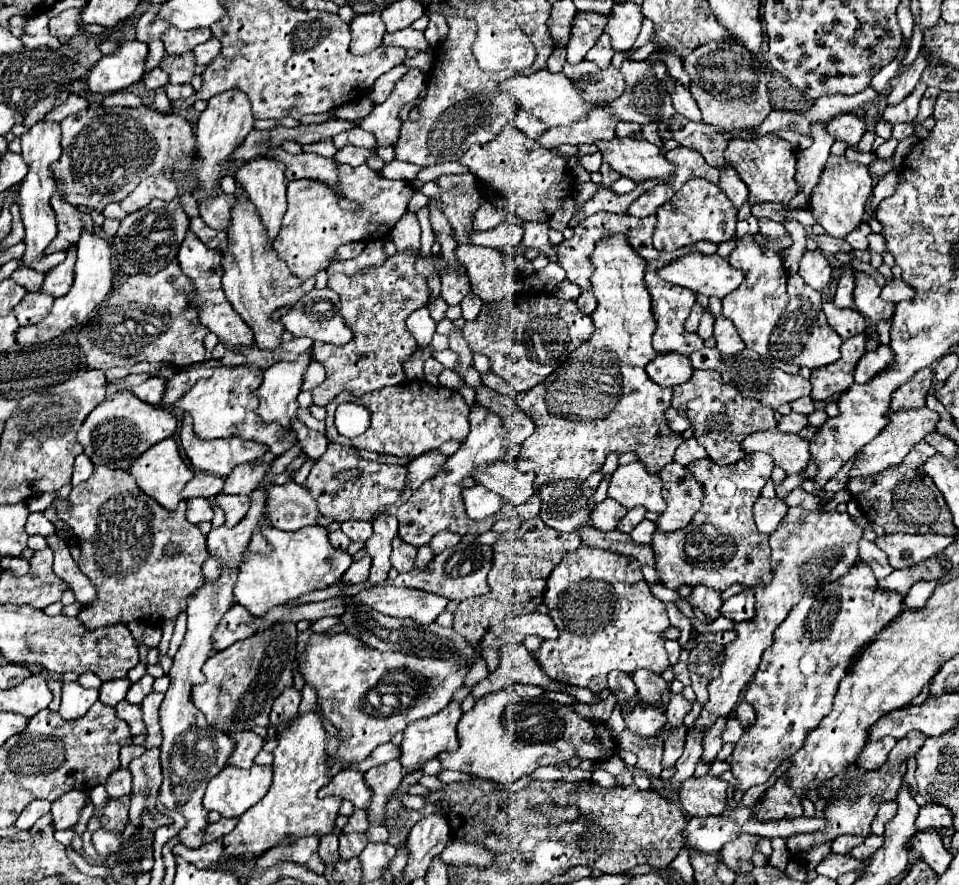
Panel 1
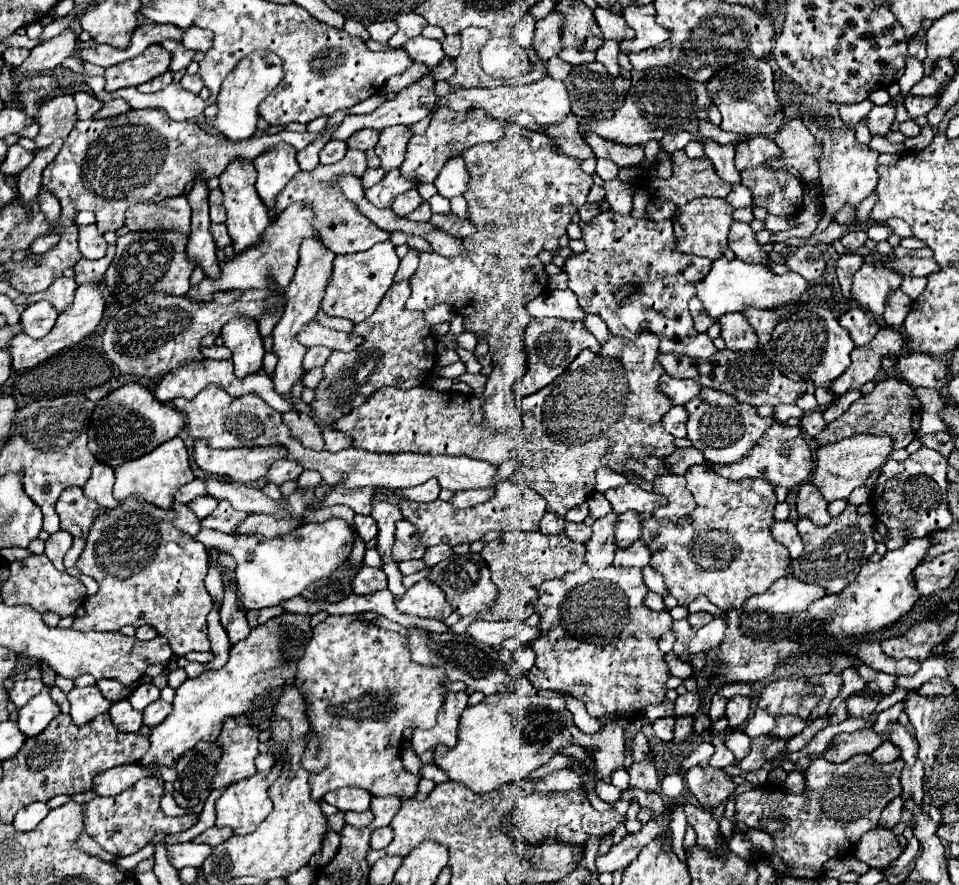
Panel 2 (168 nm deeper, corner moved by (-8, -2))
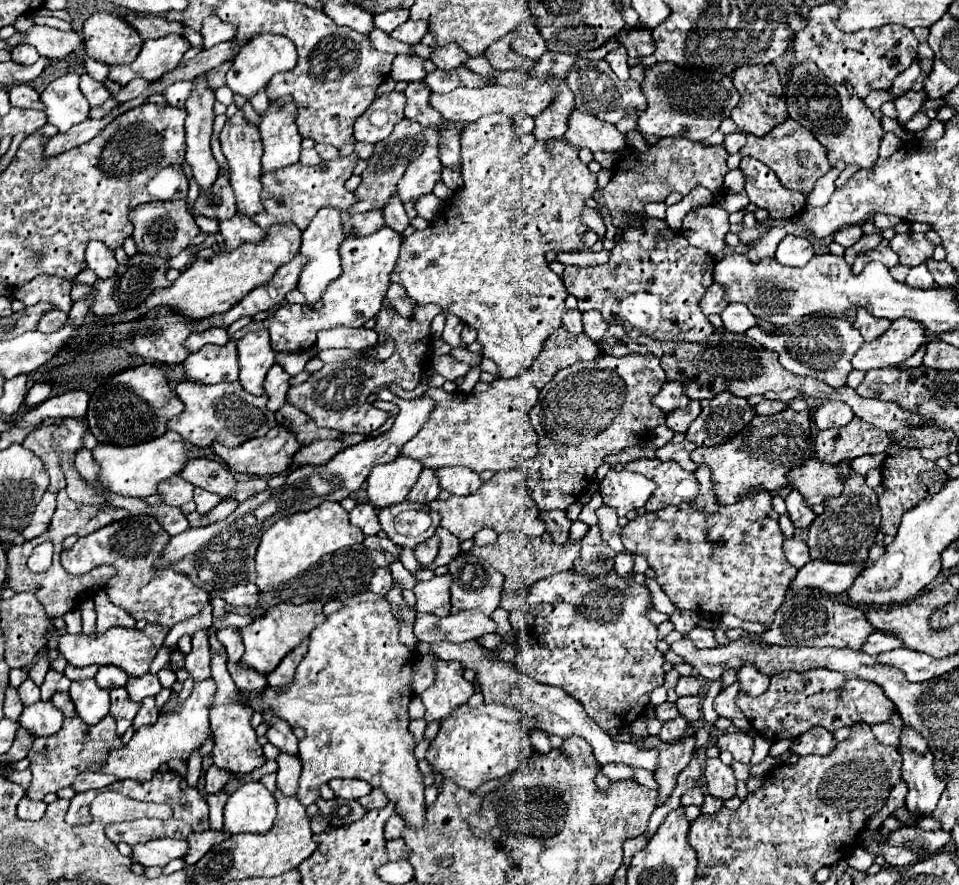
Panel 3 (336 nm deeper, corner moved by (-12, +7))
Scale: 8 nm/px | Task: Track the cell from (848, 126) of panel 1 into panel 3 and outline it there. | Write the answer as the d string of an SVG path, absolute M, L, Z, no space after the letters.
M924 89L922 91L908 91L906 95L898 97L894 101L894 105L898 109L898 121L902 121L902 123L910 121L914 117L914 113L918 113L922 109L922 105L924 105L926 99L928 97L924 95Z

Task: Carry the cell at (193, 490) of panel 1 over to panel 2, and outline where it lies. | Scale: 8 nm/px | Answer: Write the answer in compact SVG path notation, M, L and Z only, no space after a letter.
M196 478L194 482L182 486L182 488L176 492L176 502L188 504L190 500L194 500L194 498L198 498L198 496L206 496L206 494L208 494L208 492L206 492L206 488L204 488L204 480Z

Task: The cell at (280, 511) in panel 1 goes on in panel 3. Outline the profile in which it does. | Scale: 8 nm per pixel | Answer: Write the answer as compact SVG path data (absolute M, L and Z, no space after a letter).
M190 459L184 471L180 471L180 477L184 477L194 487L208 489L220 497L228 497L236 485L234 475L224 469L224 465L210 459Z

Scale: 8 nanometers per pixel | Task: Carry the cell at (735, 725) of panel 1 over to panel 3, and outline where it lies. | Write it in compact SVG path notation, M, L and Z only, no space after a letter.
M736 731L736 733L724 733L724 735L718 739L716 747L718 747L720 751L730 751L736 761L748 765L750 759L752 759L752 743L754 743L754 741L752 741L750 735L742 733L742 731Z

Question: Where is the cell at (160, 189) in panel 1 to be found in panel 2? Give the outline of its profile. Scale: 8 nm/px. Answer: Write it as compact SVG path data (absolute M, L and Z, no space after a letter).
M184 196L160 204L136 204L126 212L128 230L178 230L190 234L190 204Z

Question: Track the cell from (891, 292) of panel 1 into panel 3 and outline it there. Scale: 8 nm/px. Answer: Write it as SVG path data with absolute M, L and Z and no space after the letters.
M918 265L918 267L912 267L910 269L910 273L908 273L908 277L906 277L906 283L910 285L910 287L934 287L936 285L936 281L934 281L934 277L930 275L930 271L928 271L928 267L926 265Z

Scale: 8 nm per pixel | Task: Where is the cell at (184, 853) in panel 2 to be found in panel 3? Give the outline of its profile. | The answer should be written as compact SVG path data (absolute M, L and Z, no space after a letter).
M154 839L148 843L138 843L132 847L130 859L132 863L140 863L144 867L164 867L168 861L176 859L176 857L184 857L184 853L188 851L188 843L186 841L178 841L178 839Z

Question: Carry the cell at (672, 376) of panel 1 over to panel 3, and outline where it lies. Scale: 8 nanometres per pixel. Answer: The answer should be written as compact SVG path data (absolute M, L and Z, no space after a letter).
M676 381L664 383L662 389L660 389L660 393L652 399L652 405L660 407L660 409L664 411L664 415L668 415L670 411L680 409L680 407L684 407L684 405L688 405L688 403L690 403L688 397L682 393L680 383L676 383Z

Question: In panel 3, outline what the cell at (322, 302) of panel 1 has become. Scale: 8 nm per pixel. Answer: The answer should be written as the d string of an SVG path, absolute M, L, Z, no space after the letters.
M334 327L328 331L320 331L318 333L318 341L316 341L316 349L324 351L324 349L366 349L366 347L374 347L378 341L376 331L372 329L348 329L348 327Z

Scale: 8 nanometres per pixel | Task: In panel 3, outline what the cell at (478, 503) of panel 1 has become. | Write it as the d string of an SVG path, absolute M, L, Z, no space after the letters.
M444 467L436 469L440 487L454 495L472 495L482 485L480 477L468 467Z

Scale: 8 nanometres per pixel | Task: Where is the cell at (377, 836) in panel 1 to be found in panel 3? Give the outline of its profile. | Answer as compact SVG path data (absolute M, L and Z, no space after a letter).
M392 815L392 817L388 819L386 827L384 827L384 835L386 835L388 841L390 841L390 839L400 839L402 829L404 829L404 821L402 821L402 817L400 817L400 815Z

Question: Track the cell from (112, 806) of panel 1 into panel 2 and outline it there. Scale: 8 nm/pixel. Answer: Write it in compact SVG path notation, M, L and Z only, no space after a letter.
M142 778L132 788L122 792L114 798L96 798L88 804L84 804L86 818L84 818L84 830L110 854L114 856L130 856L144 848L156 830L176 834L184 832L190 826L196 824L196 816L182 816L182 818L170 818L160 810L160 798L164 796L164 782L158 778Z

